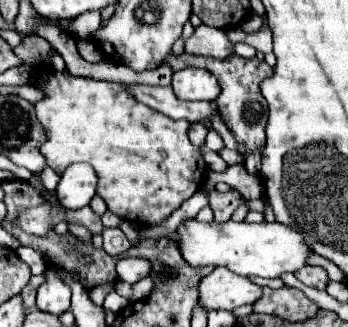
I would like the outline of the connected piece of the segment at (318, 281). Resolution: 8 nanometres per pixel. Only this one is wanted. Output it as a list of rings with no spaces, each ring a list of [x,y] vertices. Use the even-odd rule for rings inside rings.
[[[303,266],[301,270],[295,272],[295,276],[305,284],[305,286],[313,286],[317,290],[325,290],[325,284],[329,282],[327,272],[321,266]]]

